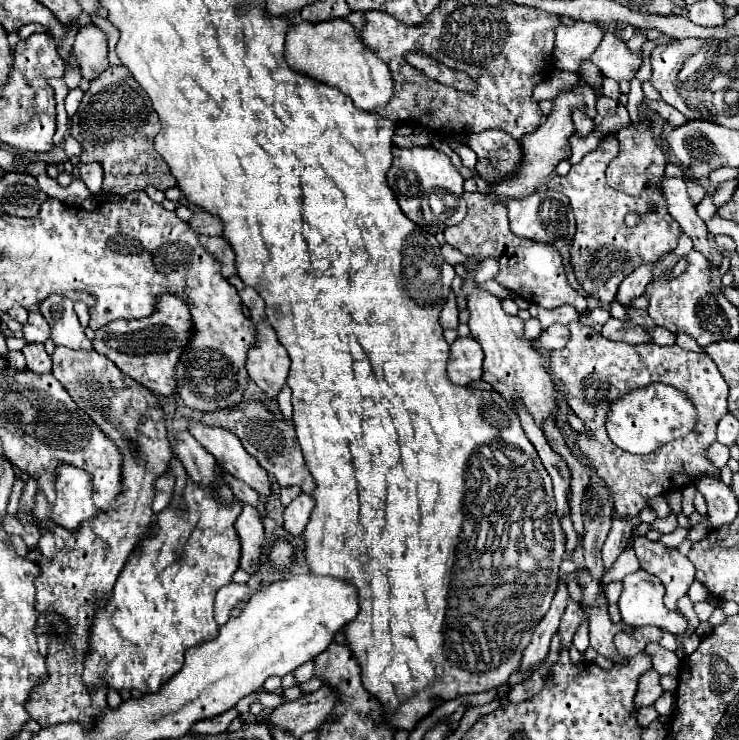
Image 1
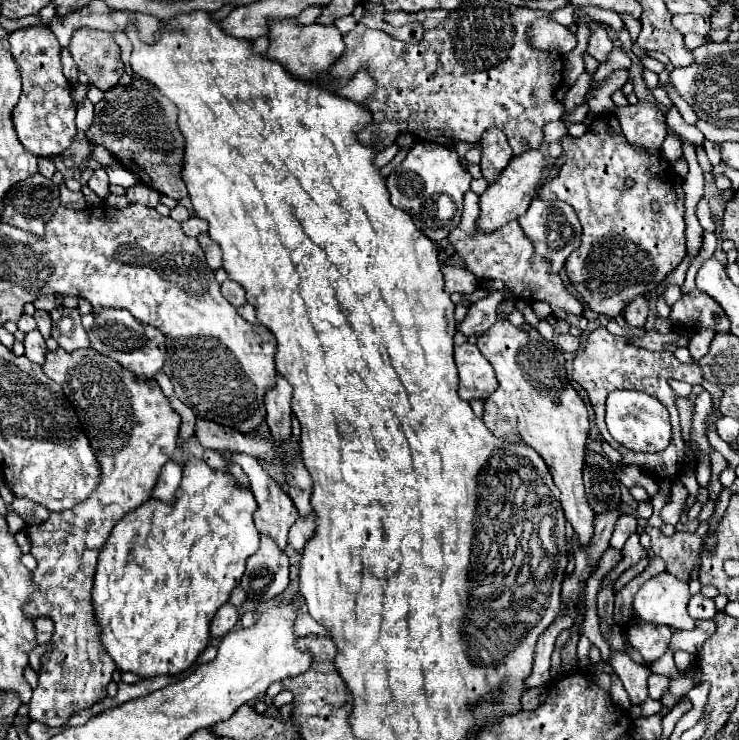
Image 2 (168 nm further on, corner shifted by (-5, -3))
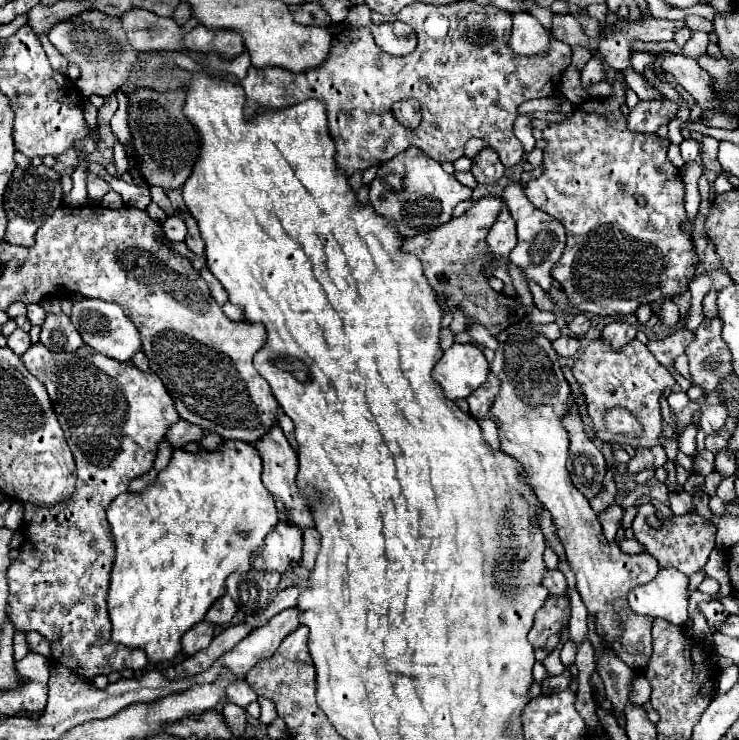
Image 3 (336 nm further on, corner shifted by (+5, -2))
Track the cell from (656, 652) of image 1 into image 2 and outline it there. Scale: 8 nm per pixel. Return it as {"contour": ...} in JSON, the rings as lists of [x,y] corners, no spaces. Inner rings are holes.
{"contour":[[[612,651],[610,665],[612,665],[614,673],[622,679],[630,701],[634,705],[642,703],[648,697],[648,683],[646,681],[648,681],[648,677],[652,673],[650,667],[632,661],[626,653],[620,653],[620,651]]]}

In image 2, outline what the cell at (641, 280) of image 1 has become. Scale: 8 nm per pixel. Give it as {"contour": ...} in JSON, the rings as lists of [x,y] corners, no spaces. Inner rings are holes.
{"contour":[[[638,295],[638,297],[634,297],[634,299],[626,305],[626,309],[624,309],[624,319],[626,319],[632,327],[644,327],[648,313],[650,313],[648,297],[646,297],[646,295]]]}

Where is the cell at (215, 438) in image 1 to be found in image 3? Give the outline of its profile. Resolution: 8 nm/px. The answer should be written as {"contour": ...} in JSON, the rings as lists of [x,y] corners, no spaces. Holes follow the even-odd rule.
{"contour":[[[279,522],[276,529],[266,537],[262,554],[252,560],[252,568],[256,568],[256,572],[286,574],[292,564],[300,562],[302,544],[302,529]]]}

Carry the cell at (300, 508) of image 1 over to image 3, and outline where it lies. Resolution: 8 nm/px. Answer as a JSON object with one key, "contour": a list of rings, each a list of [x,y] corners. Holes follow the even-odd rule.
{"contour":[[[316,528],[304,530],[304,552],[302,552],[300,566],[304,566],[306,570],[312,570],[318,550],[320,550],[320,534],[318,534],[318,530]]]}

